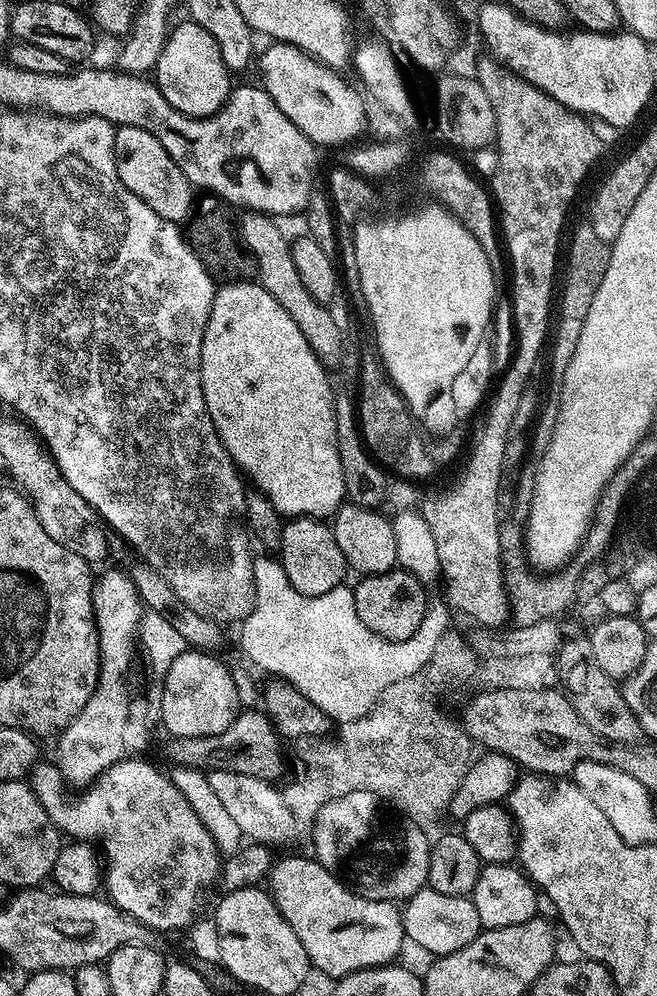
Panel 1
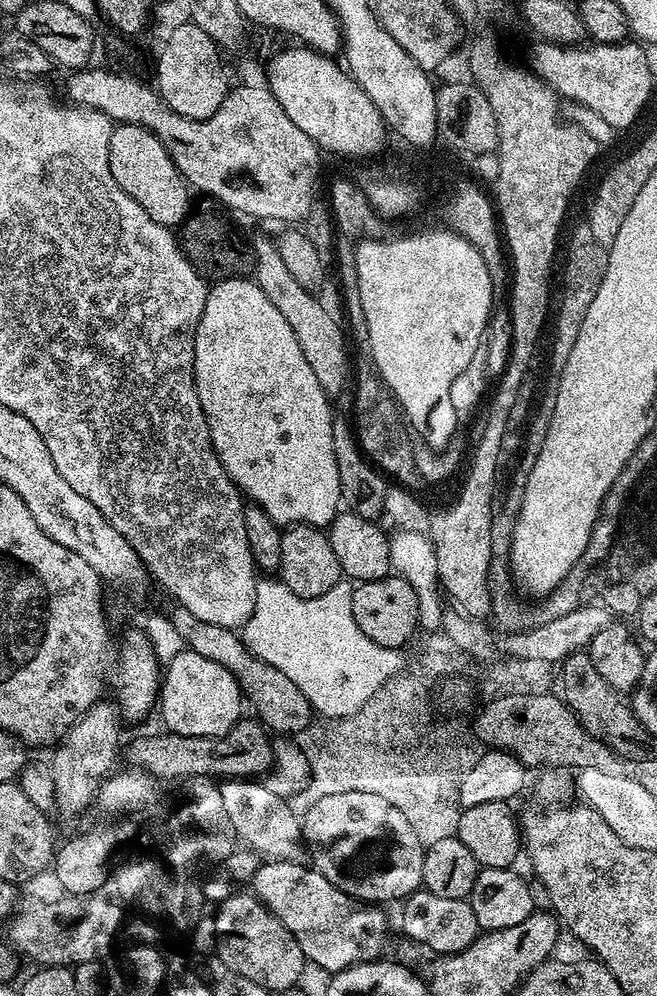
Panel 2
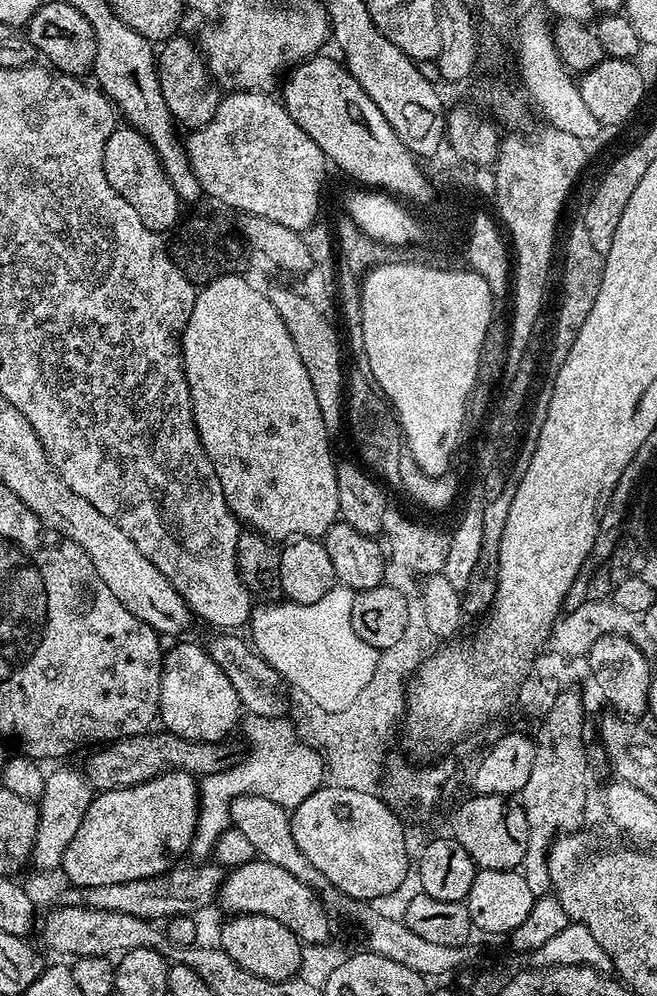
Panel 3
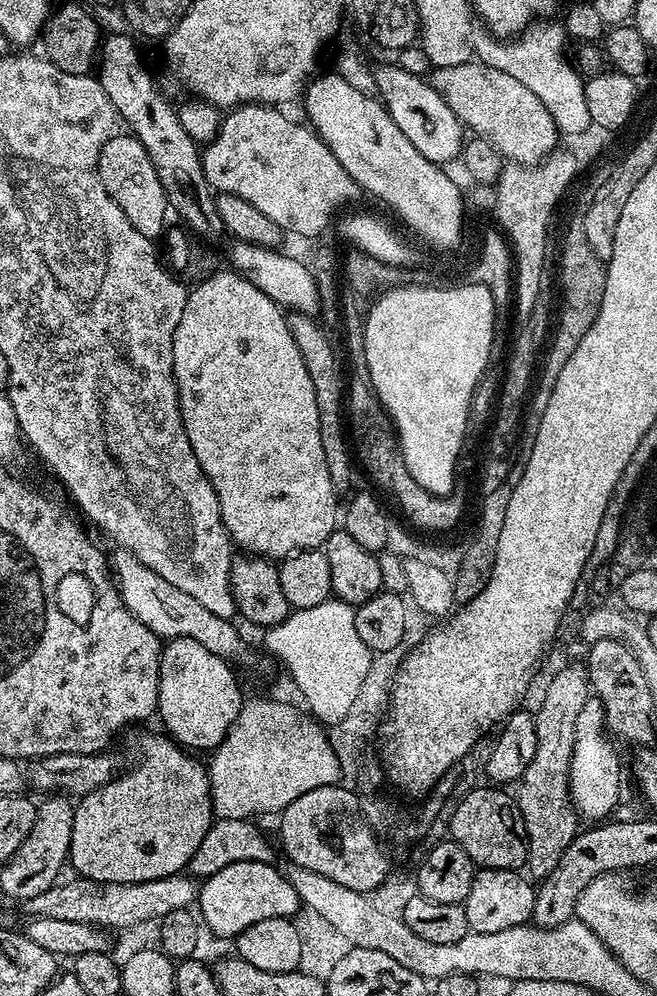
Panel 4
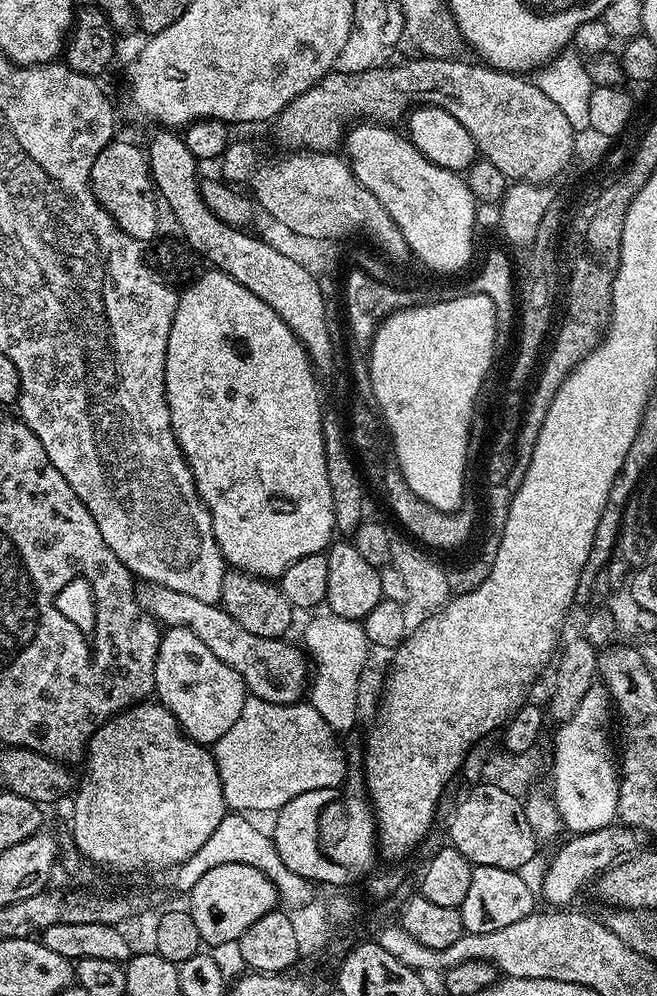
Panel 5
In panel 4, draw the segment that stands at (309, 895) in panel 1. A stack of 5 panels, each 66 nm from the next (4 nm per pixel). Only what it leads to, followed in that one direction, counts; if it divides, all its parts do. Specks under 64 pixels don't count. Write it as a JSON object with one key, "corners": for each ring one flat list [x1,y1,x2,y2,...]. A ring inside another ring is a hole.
{"corners":[[238,861,214,872,198,888,198,916,203,927,216,936,235,938,254,922,266,922,266,918,292,918,302,905,287,875,266,861]]}

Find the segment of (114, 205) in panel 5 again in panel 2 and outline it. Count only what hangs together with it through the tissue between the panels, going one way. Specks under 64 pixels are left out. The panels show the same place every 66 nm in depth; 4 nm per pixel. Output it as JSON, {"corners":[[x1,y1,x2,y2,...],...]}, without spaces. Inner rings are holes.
{"corners":[[116,124,113,127,110,134,110,174,114,174,114,182,118,182,118,186,122,186,122,190,126,190,126,194,130,194,130,198,134,198,134,202,138,202,138,206,142,206,142,210,146,210,146,214,154,218,154,222,171,229,183,225,190,212,190,185,178,170,178,166,174,166,166,146,162,146,160,139,150,130,137,124]]}

